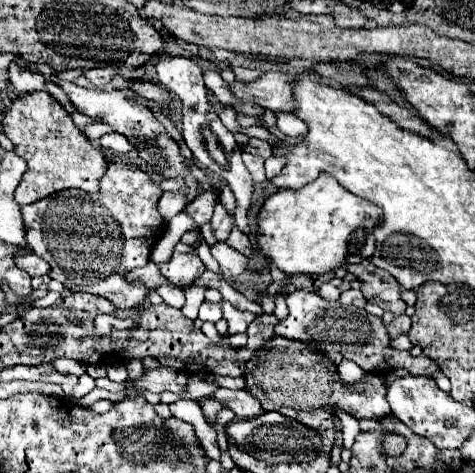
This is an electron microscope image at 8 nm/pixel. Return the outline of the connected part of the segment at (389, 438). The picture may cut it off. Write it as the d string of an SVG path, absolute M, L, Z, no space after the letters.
M385 433L383 435L383 447L381 447L381 451L385 455L399 457L405 451L405 445L407 445L407 441L401 435L397 435L397 433Z

